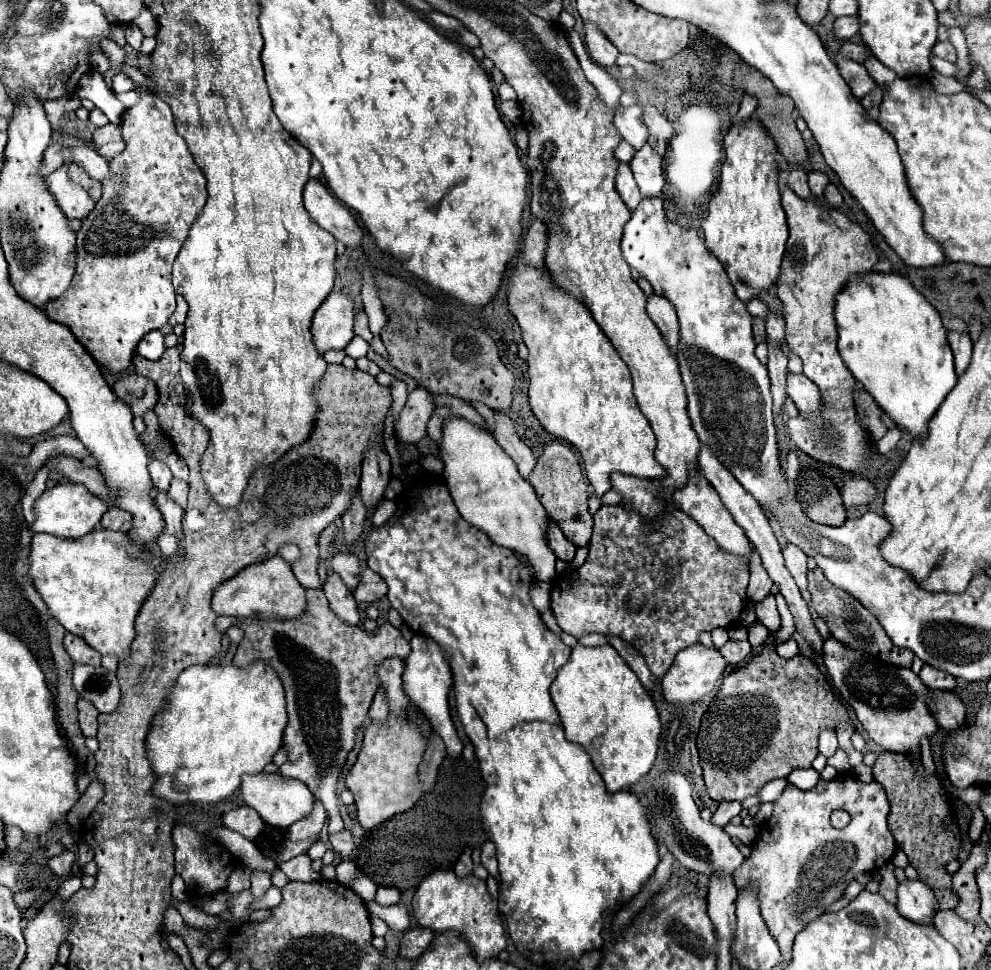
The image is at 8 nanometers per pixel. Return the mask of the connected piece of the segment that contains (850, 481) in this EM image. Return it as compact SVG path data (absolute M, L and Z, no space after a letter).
M846 476L844 484L840 488L840 494L842 494L844 506L850 508L850 506L868 504L874 498L876 488L874 488L872 482L864 480L864 478L850 478L850 476Z

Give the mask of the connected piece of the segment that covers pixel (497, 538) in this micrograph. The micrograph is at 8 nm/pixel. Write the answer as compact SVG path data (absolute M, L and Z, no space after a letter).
M450 418L444 422L440 454L444 462L444 480L460 516L484 530L498 546L524 556L534 568L534 576L542 582L550 582L556 574L556 554L552 554L546 538L550 518L530 482L520 476L512 458L498 446L494 436L464 418Z

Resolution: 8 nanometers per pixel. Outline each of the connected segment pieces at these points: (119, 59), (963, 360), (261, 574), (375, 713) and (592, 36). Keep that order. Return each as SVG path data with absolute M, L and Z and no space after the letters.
M104 38L104 42L100 42L100 50L108 56L112 68L120 68L120 64L124 62L124 50L122 48L118 48L112 40Z
M948 332L948 342L954 352L954 362L956 362L956 374L964 374L966 366L970 364L972 358L972 340L970 334L962 332Z
M280 556L252 564L240 570L234 578L222 582L212 596L212 610L218 616L250 616L250 618L298 618L304 614L306 596L304 588L292 574L288 562Z
M378 690L374 702L370 706L370 720L384 720L388 716L388 698L384 698L384 690Z
M590 22L584 24L584 42L586 42L588 54L596 64L604 68L614 66L618 50L612 46L612 42L608 42L608 38L604 38L604 32L598 26L592 26Z

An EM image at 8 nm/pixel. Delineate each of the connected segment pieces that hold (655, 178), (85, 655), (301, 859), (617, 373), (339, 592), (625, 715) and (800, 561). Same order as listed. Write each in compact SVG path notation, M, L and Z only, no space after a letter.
M648 144L634 154L630 168L632 168L634 178L638 182L638 188L644 196L650 196L650 198L662 196L662 190L666 184L662 158Z
M68 634L64 636L64 648L70 654L74 664L90 664L90 666L100 666L100 654L96 650L92 650L82 638Z
M300 854L288 862L278 864L278 868L288 876L288 880L300 880L300 882L314 882L320 878L318 872L312 870L312 860L308 858L308 854Z
M534 218L524 234L524 244L518 254L518 262L514 264L512 270L508 270L510 274L508 308L516 316L522 330L522 340L530 350L528 398L534 416L540 420L546 432L578 448L586 464L586 476L596 496L602 496L612 488L610 486L612 472L630 474L644 480L664 478L666 470L654 458L656 436L652 432L648 418L640 412L636 404L636 398L632 394L632 378L626 362L618 356L606 334L592 320L586 306L580 306L580 302L570 294L556 290L544 268L544 252L546 252L546 226L538 218Z
M330 574L328 580L322 586L328 602L330 602L330 610L344 622L350 626L358 626L360 616L358 616L358 608L356 608L356 600L352 596L352 592L344 586L344 582L340 580L338 574Z
M576 644L568 662L558 670L550 694L568 742L584 746L608 792L624 790L648 774L662 730L658 710L638 676L610 644L594 648Z
M788 544L782 550L782 554L784 554L784 562L786 562L788 572L796 580L798 588L804 590L806 588L806 572L808 572L808 568L806 568L806 554L798 546L794 546L794 544Z

